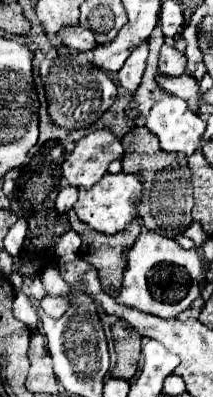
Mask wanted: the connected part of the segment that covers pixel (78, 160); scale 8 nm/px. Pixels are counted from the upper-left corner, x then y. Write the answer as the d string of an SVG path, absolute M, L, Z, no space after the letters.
M98 129L80 139L72 153L62 163L62 175L74 187L90 189L106 173L108 165L124 155L124 147L118 137L108 129Z

